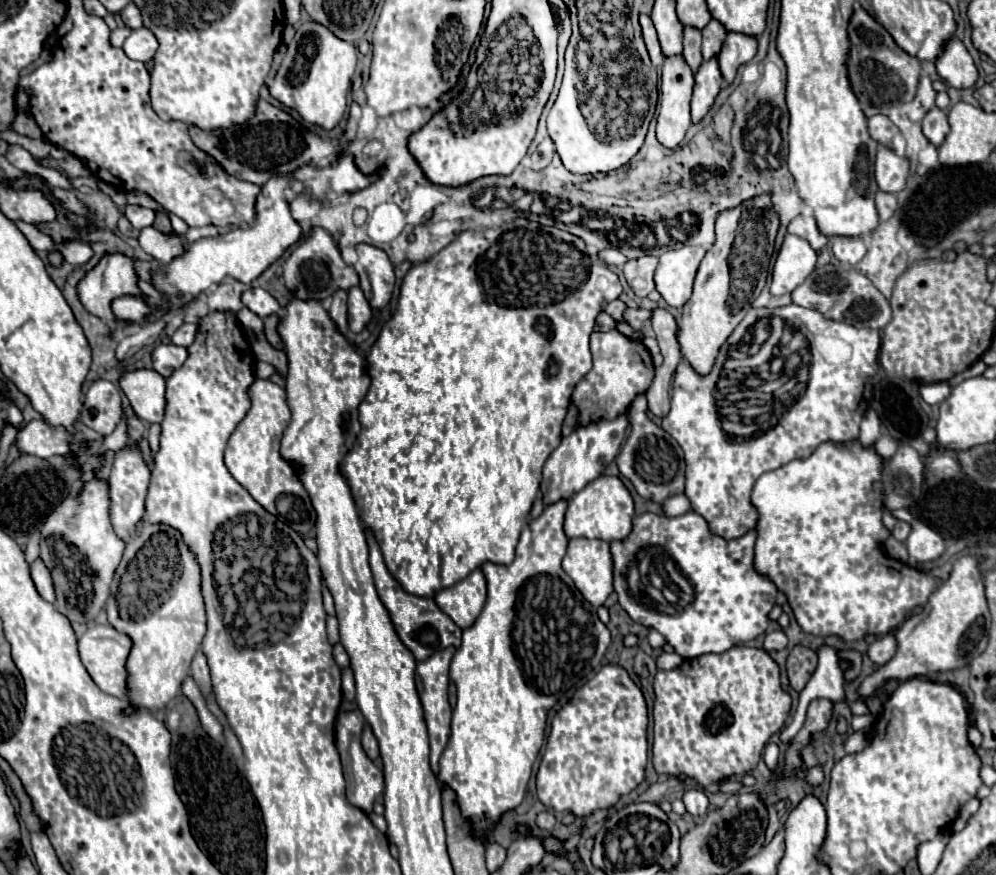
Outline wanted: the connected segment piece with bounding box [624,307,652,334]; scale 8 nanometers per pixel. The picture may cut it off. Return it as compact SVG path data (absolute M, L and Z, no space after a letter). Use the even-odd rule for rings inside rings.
M627 307L624 312L624 318L626 322L633 328L633 331L639 334L638 332L643 321L651 316L651 312L652 310L649 309Z

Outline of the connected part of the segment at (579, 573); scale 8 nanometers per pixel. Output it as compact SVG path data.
M569 540L563 570L575 582L583 598L595 608L603 606L607 596L613 592L613 562L609 544L603 540Z

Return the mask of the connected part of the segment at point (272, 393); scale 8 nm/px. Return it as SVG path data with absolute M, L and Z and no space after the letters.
M255 378L247 390L251 408L245 418L237 424L225 450L225 466L231 476L271 514L283 518L299 534L307 534L315 524L315 510L303 484L297 480L295 470L289 462L279 456L279 440L289 424L291 412L285 402L285 390L271 380Z

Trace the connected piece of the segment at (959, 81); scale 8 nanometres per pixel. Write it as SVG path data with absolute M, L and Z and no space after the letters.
M951 38L945 44L935 66L937 66L937 74L953 88L973 88L979 78L971 54L957 38Z

